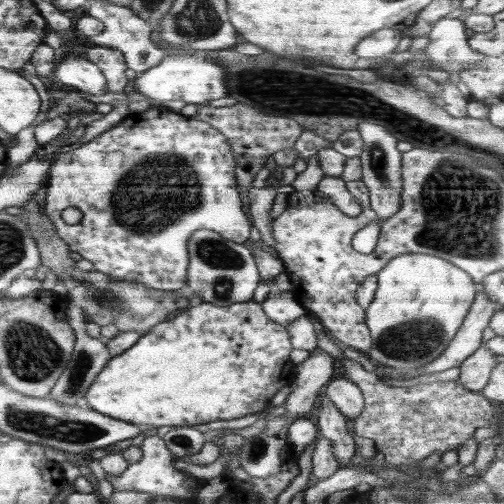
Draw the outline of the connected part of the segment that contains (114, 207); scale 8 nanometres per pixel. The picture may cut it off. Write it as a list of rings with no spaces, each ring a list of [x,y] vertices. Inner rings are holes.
[[[154,105],[143,112],[131,113],[122,121],[115,124],[110,130],[102,132],[87,144],[72,150],[70,153],[60,154],[50,168],[46,182],[46,211],[50,222],[56,228],[56,234],[60,240],[66,242],[70,251],[78,252],[82,258],[92,262],[94,270],[110,276],[113,280],[133,282],[156,290],[178,290],[187,285],[187,269],[189,266],[188,240],[194,232],[202,229],[211,230],[235,243],[248,244],[250,230],[252,230],[251,219],[242,210],[242,202],[237,190],[235,177],[235,157],[231,152],[226,138],[220,132],[214,131],[210,124],[196,117],[186,117],[180,113],[164,110],[163,106]],[[66,208],[76,208],[82,212],[82,219],[77,224],[67,224],[60,214]]]

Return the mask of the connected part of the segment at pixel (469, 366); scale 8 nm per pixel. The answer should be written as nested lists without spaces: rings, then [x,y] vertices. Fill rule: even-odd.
[[[482,345],[460,364],[457,381],[468,390],[481,391],[488,384],[490,373],[496,363],[498,363],[497,355]]]

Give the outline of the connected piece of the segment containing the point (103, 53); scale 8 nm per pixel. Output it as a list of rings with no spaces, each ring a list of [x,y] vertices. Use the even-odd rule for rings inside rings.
[[[96,45],[86,49],[86,58],[97,64],[106,78],[106,92],[122,93],[129,79],[126,77],[125,56],[120,50]]]

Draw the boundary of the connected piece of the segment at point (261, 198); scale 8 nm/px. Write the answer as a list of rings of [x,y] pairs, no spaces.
[[[250,185],[247,192],[247,203],[250,206],[251,218],[254,227],[258,228],[263,246],[272,247],[276,250],[276,242],[272,238],[272,221],[270,211],[277,195],[275,187],[267,187],[259,190]]]

